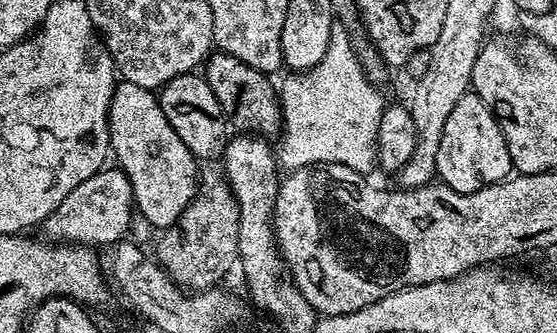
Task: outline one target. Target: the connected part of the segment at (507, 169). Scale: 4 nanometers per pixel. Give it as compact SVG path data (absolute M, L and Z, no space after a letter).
M469 91L449 114L441 147L437 147L438 180L458 193L472 193L486 185L495 185L512 176L509 147L491 108L474 91Z

